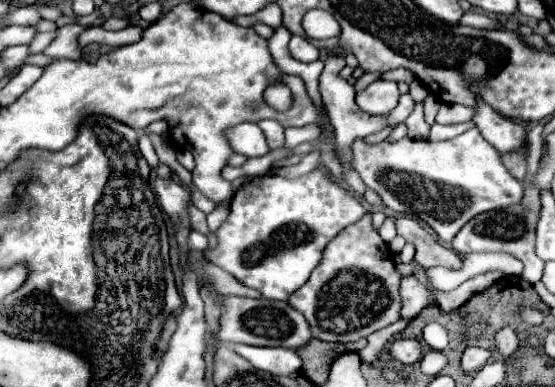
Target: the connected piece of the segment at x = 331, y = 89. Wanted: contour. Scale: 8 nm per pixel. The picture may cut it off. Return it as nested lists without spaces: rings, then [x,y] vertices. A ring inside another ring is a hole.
[[[337,52],[329,54],[327,60],[325,60],[325,68],[323,68],[321,76],[319,76],[319,92],[321,92],[321,96],[323,96],[323,106],[325,106],[325,110],[327,110],[327,114],[329,114],[329,120],[331,120],[331,124],[333,124],[333,128],[335,128],[335,140],[337,140],[337,148],[339,148],[339,152],[341,152],[341,166],[343,166],[343,170],[345,170],[345,180],[347,180],[345,184],[347,184],[349,192],[353,192],[355,196],[363,196],[365,190],[367,190],[367,186],[363,184],[361,178],[355,176],[355,170],[351,170],[351,166],[349,166],[351,156],[345,154],[345,152],[349,152],[349,146],[351,146],[351,142],[353,142],[355,138],[375,134],[375,132],[383,130],[385,126],[389,126],[389,124],[395,126],[395,124],[405,122],[405,118],[413,112],[415,102],[413,102],[413,98],[411,98],[409,94],[403,94],[403,96],[399,98],[397,108],[395,108],[389,116],[371,116],[371,114],[363,112],[363,110],[357,106],[357,102],[355,102],[355,88],[353,88],[345,78],[341,78],[341,70],[343,70],[343,68],[345,68],[345,58],[343,58],[341,54],[337,54]]]

